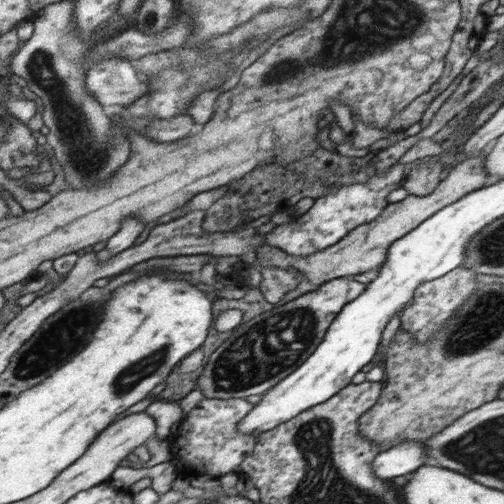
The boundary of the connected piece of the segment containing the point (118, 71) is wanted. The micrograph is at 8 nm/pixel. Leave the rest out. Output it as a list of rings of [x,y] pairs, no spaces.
[[[109,57],[97,61],[85,73],[83,84],[87,94],[100,105],[115,104],[126,108],[147,91],[132,63],[125,59]]]

